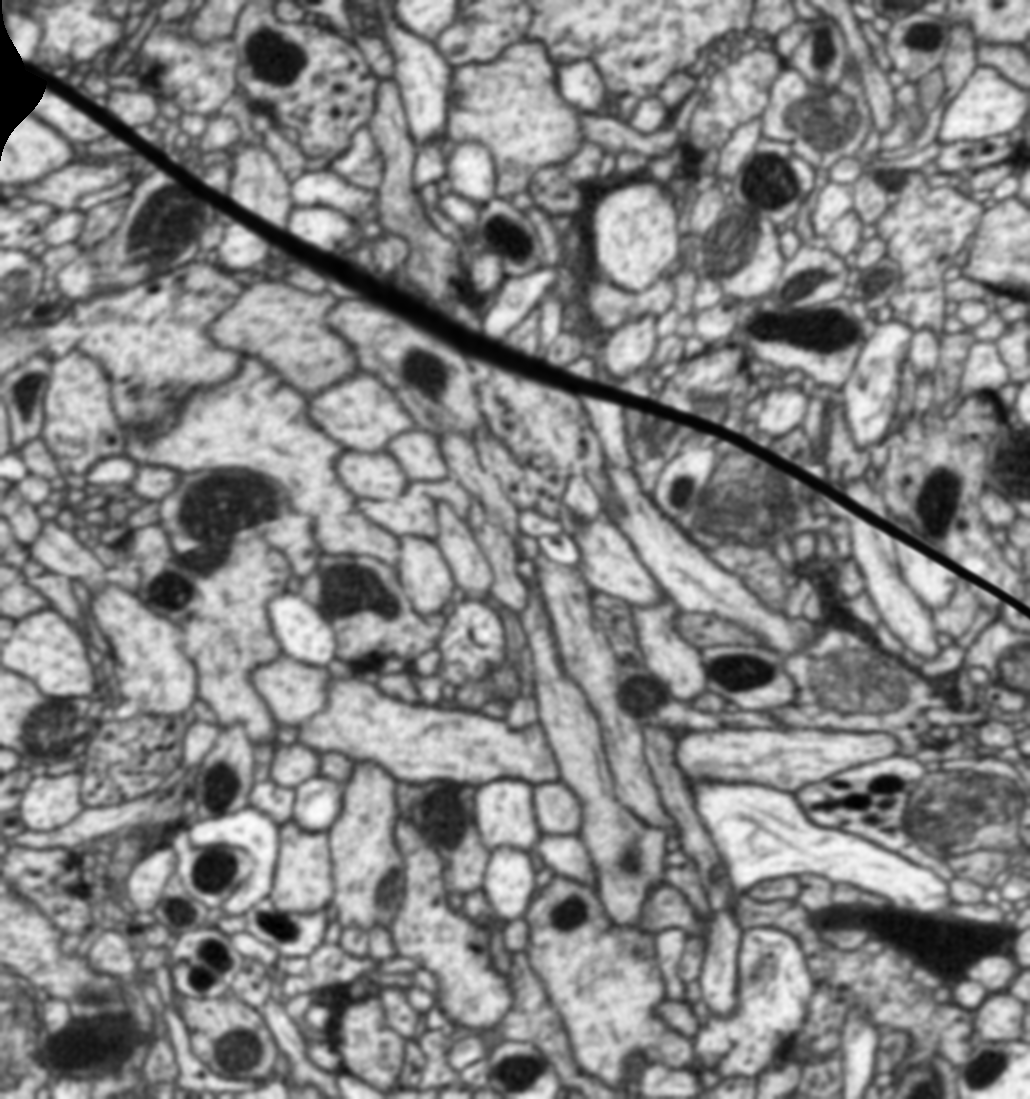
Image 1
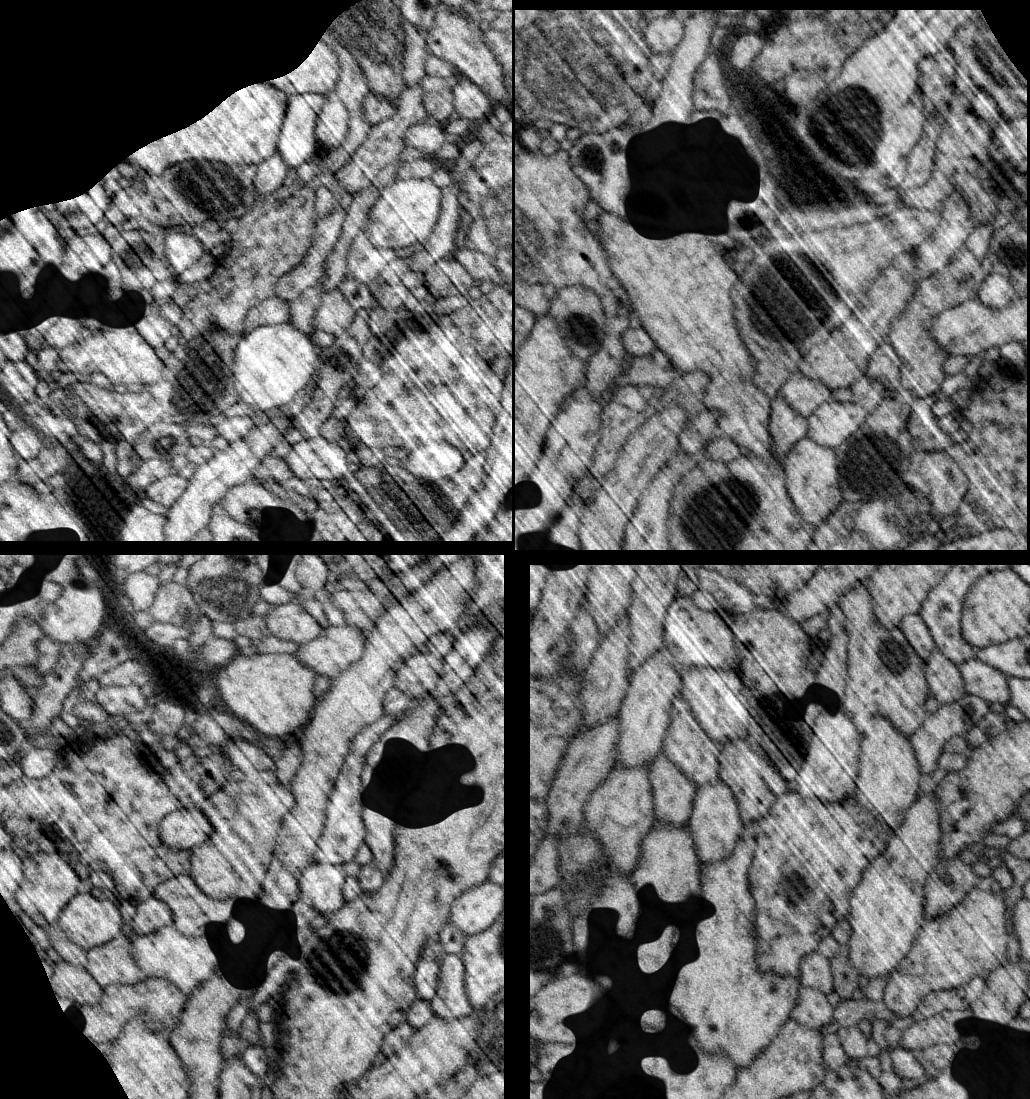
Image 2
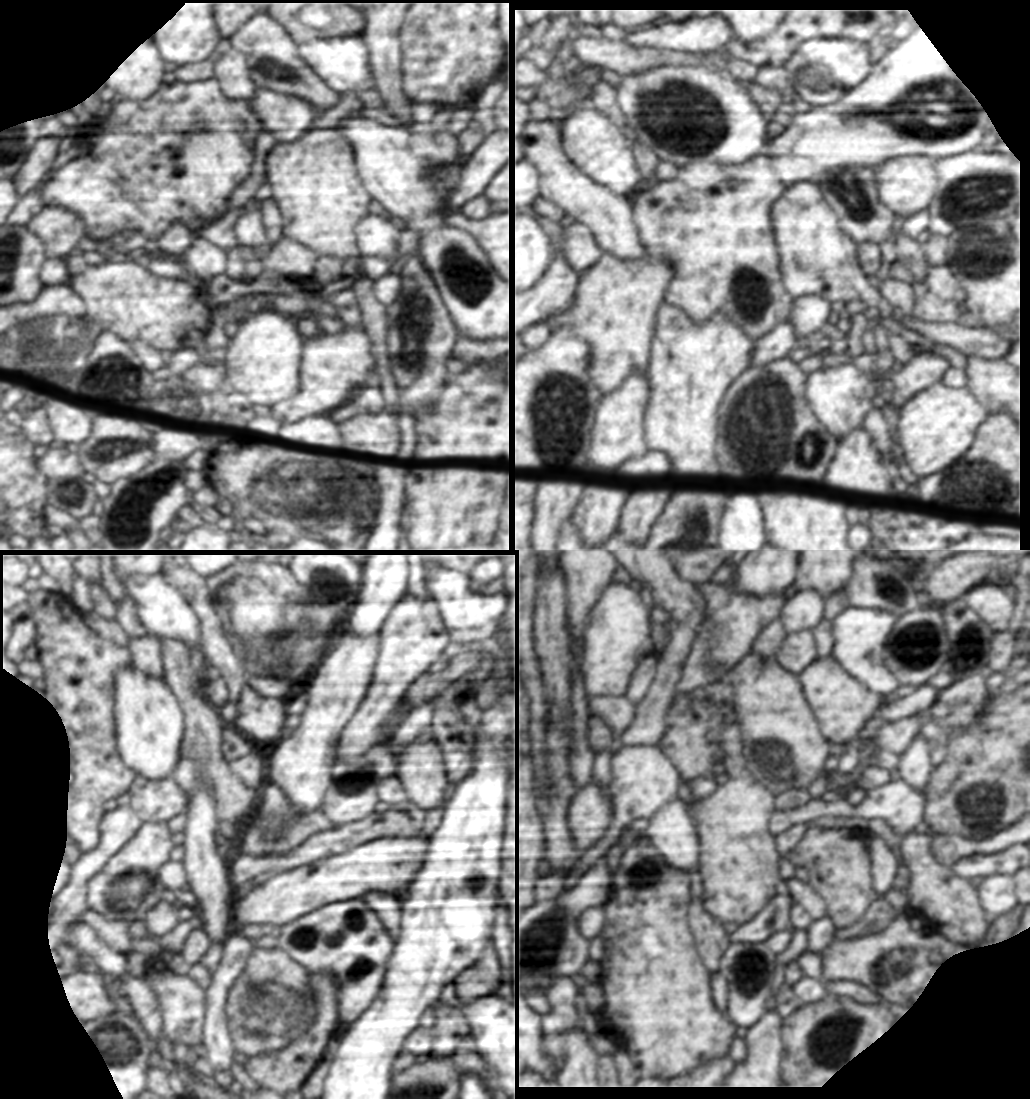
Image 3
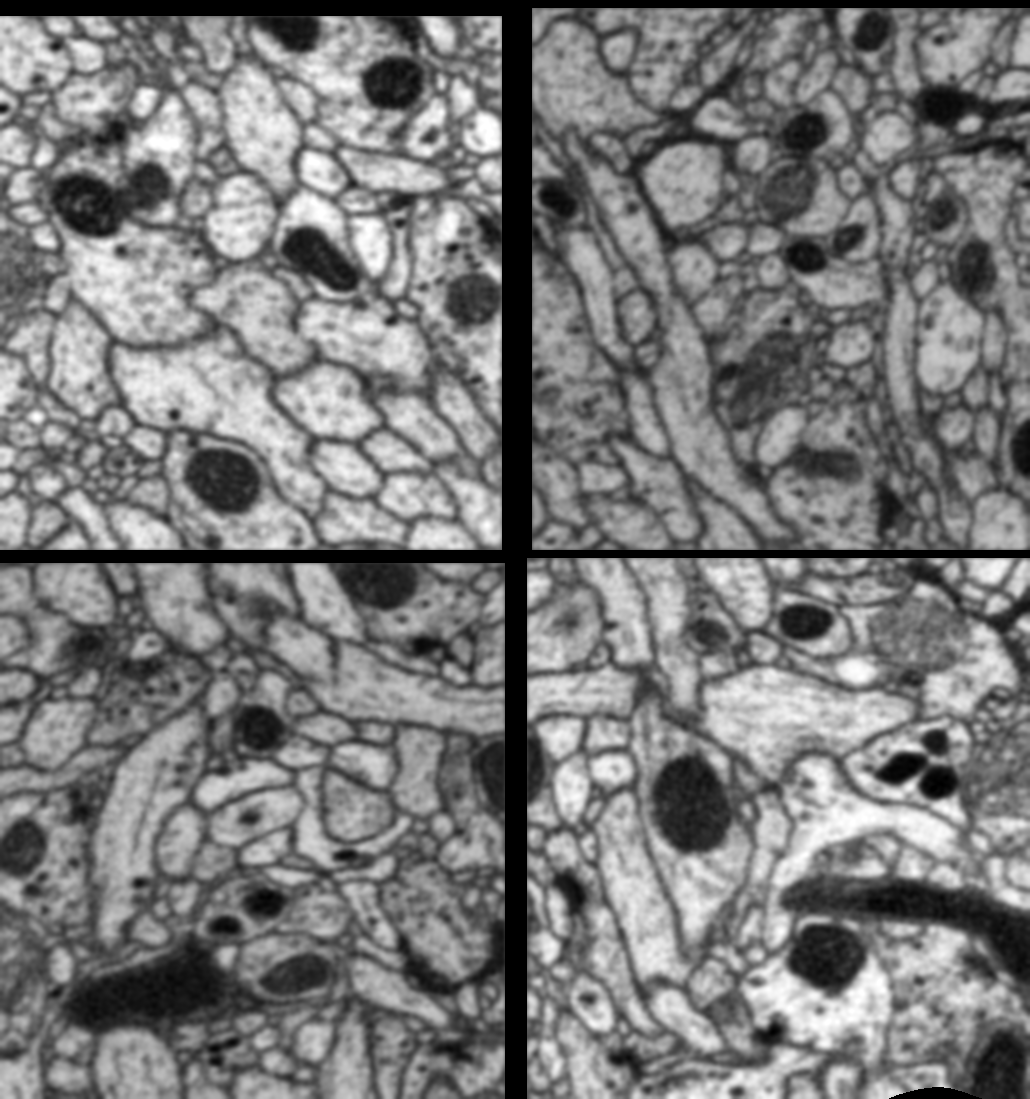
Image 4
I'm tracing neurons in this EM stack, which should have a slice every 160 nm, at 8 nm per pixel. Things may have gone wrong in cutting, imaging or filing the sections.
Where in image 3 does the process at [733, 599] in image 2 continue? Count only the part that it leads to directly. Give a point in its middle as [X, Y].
[616, 640]

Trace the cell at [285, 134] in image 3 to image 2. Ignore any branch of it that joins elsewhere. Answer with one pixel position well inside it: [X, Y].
[196, 913]

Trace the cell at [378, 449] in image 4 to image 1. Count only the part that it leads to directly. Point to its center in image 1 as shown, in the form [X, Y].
[419, 456]

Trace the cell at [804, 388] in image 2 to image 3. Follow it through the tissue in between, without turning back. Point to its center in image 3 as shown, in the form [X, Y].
[548, 943]

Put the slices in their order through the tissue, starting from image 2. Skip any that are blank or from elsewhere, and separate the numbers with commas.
2, 4, 1, 3

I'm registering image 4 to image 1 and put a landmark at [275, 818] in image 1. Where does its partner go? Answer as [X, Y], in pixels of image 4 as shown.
[329, 770]

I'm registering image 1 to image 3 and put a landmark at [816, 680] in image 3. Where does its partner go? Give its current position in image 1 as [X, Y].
[319, 849]

